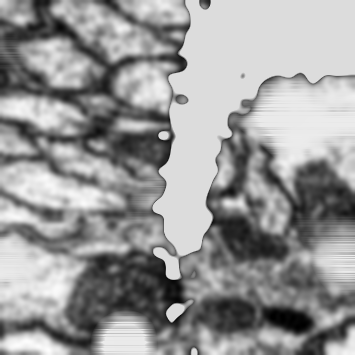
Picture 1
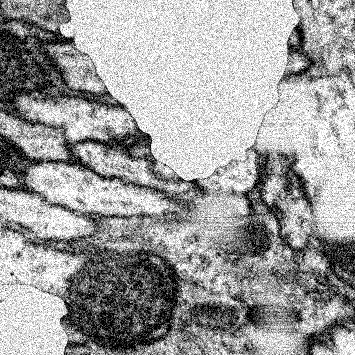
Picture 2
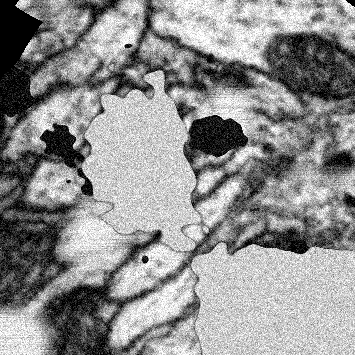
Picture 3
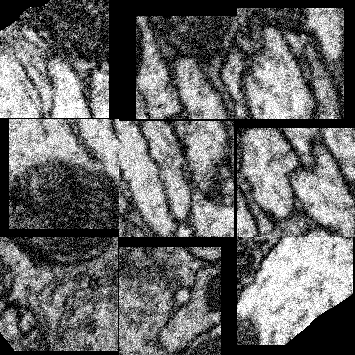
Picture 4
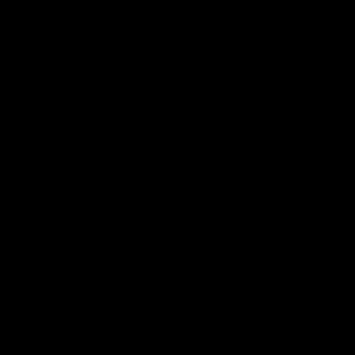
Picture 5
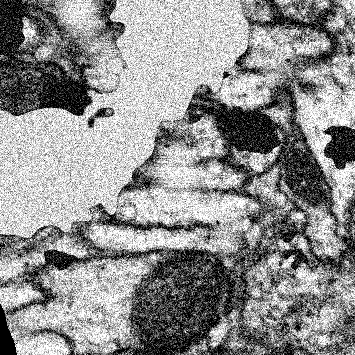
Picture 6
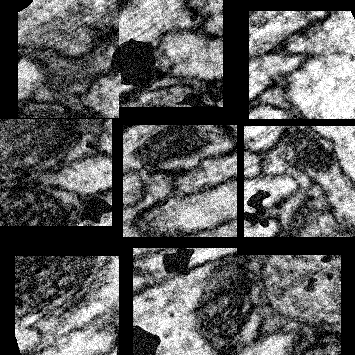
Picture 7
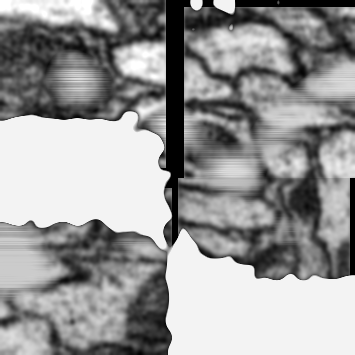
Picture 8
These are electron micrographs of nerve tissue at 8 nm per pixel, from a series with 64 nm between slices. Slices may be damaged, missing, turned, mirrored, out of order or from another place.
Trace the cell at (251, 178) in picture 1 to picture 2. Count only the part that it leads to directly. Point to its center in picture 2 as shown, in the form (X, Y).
(283, 193)

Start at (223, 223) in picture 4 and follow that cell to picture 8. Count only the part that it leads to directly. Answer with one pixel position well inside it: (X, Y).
(287, 166)

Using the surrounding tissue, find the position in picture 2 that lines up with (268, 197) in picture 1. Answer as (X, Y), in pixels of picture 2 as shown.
(284, 198)

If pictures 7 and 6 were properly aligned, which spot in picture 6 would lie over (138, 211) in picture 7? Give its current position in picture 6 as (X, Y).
(128, 191)

